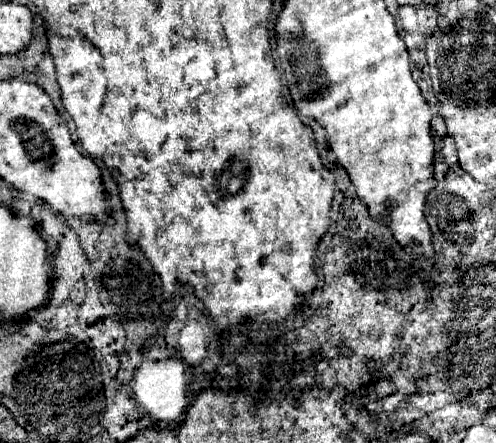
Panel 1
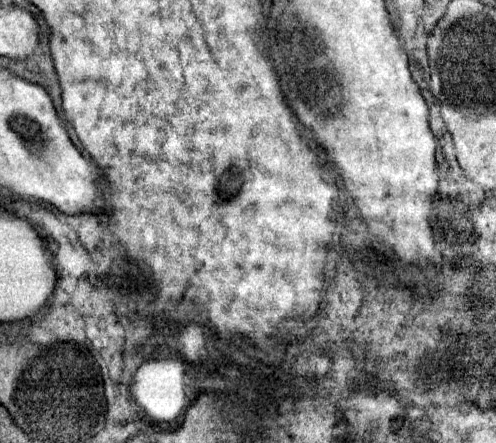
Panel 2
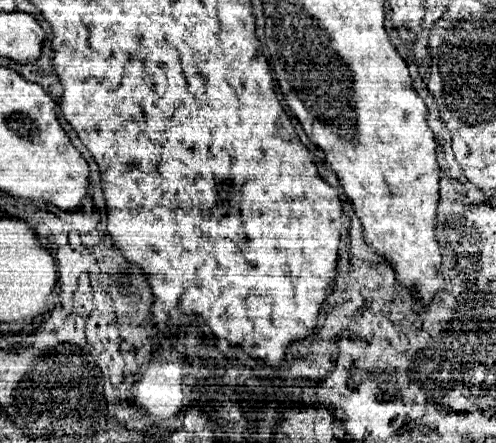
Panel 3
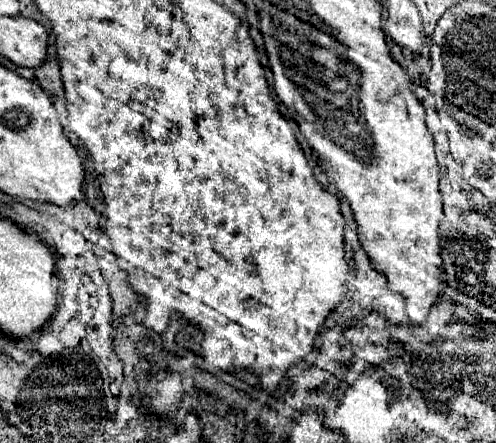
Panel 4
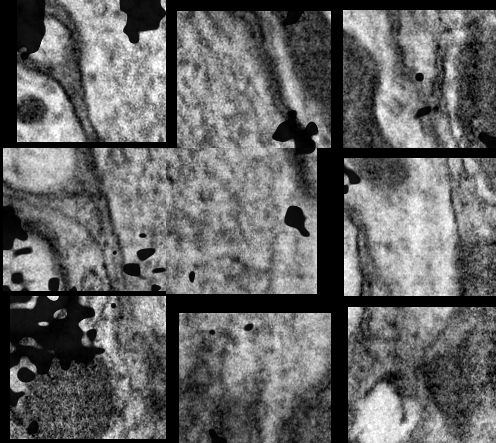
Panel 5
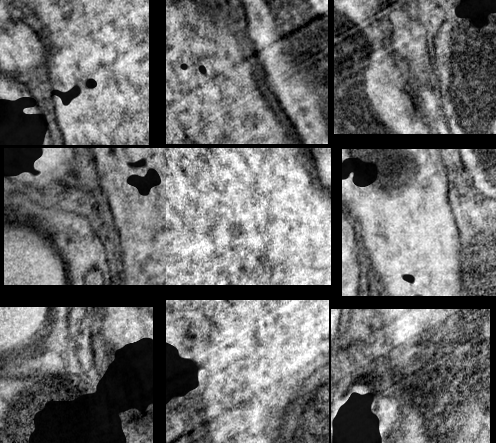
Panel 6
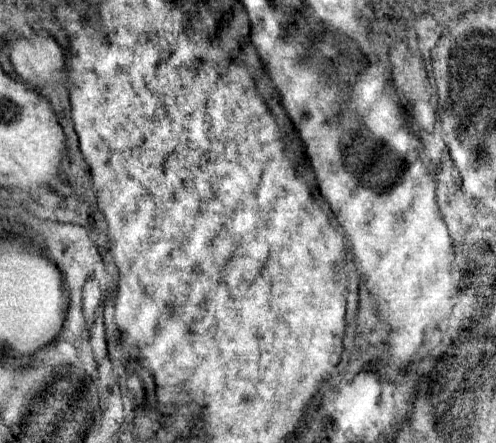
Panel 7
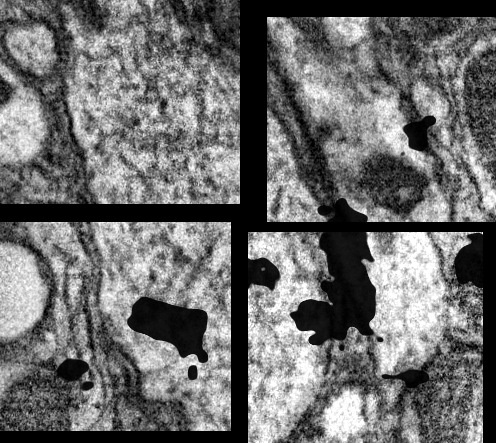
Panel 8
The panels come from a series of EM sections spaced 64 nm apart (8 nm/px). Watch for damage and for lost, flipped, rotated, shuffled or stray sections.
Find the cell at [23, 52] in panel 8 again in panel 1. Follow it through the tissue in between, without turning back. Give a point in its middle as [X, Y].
[2, 28]

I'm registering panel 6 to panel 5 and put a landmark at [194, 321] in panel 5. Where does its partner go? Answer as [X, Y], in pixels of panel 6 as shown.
[179, 309]

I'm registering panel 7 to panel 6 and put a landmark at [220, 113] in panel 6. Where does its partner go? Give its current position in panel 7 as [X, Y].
[223, 117]

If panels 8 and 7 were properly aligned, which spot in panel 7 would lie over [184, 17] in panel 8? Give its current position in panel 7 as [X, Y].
[192, 35]

